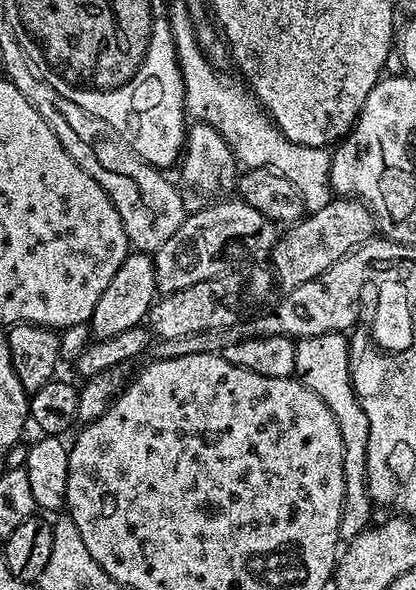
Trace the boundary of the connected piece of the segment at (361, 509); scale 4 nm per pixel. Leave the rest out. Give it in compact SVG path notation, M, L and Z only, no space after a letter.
M345 332L322 333L305 339L297 339L294 353L296 375L302 377L302 382L314 393L318 393L318 397L322 397L326 409L334 413L334 421L338 421L338 429L342 429L345 499L341 511L340 539L344 541L358 537L358 533L368 530L373 522L372 510L374 510L372 498L368 495L368 474L366 473L370 421L366 421L366 409L362 409L350 377L349 342L349 336Z

